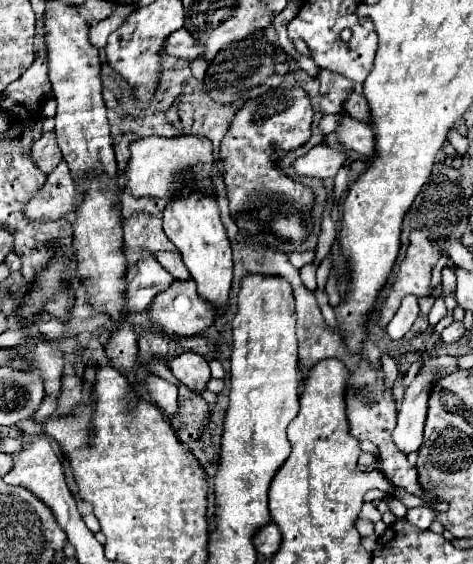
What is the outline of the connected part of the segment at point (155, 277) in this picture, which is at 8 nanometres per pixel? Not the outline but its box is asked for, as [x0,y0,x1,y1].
[122,250,174,316]

